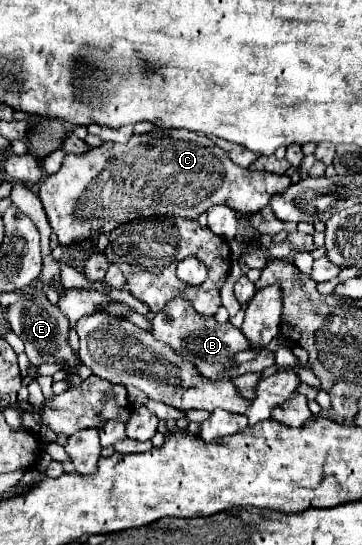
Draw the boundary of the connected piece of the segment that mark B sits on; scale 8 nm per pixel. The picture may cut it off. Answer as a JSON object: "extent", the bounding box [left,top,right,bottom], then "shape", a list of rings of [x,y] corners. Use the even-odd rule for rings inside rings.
{"extent":[151,297,249,377],"shape":[[[177,297],[173,299],[169,305],[165,305],[155,319],[151,321],[153,325],[153,337],[167,343],[169,347],[173,347],[173,351],[177,351],[183,359],[189,359],[193,365],[197,365],[197,369],[201,371],[201,375],[205,377],[227,377],[227,371],[233,367],[233,355],[249,347],[249,341],[241,335],[239,329],[235,329],[229,321],[219,325],[213,317],[205,319],[201,315],[197,315],[193,311],[191,303],[185,303],[185,299]]]}

